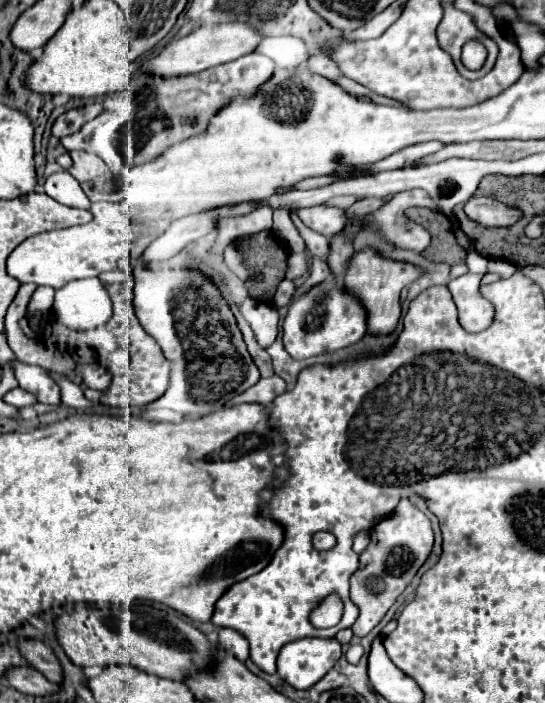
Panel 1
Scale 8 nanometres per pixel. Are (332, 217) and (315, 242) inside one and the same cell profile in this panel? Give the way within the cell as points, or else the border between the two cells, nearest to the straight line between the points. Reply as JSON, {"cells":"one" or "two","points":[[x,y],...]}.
{"cells":"two","points":[[297,210],[297,215],[300,217],[300,220],[302,220],[302,222],[308,228],[314,230],[314,232],[326,236],[326,238],[329,239]]}

